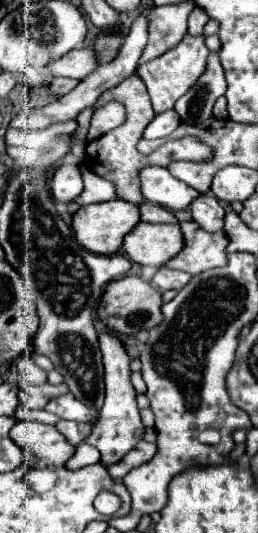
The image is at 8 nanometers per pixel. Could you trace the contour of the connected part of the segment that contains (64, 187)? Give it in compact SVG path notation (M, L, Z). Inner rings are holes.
M63 163L51 179L51 193L55 197L55 201L75 201L83 191L83 179L81 179L81 171L77 165L73 163Z

